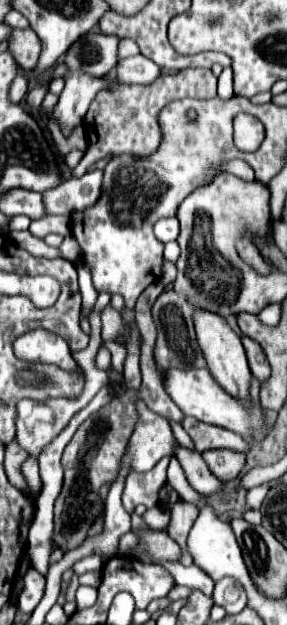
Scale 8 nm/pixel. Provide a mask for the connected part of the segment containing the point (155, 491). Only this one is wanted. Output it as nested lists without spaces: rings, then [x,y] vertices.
[[[162,458],[155,466],[156,472],[137,473],[131,471],[125,479],[123,489],[123,507],[125,511],[133,513],[137,505],[145,505],[147,509],[153,509],[159,505],[159,491],[167,483],[167,465],[170,458]]]

